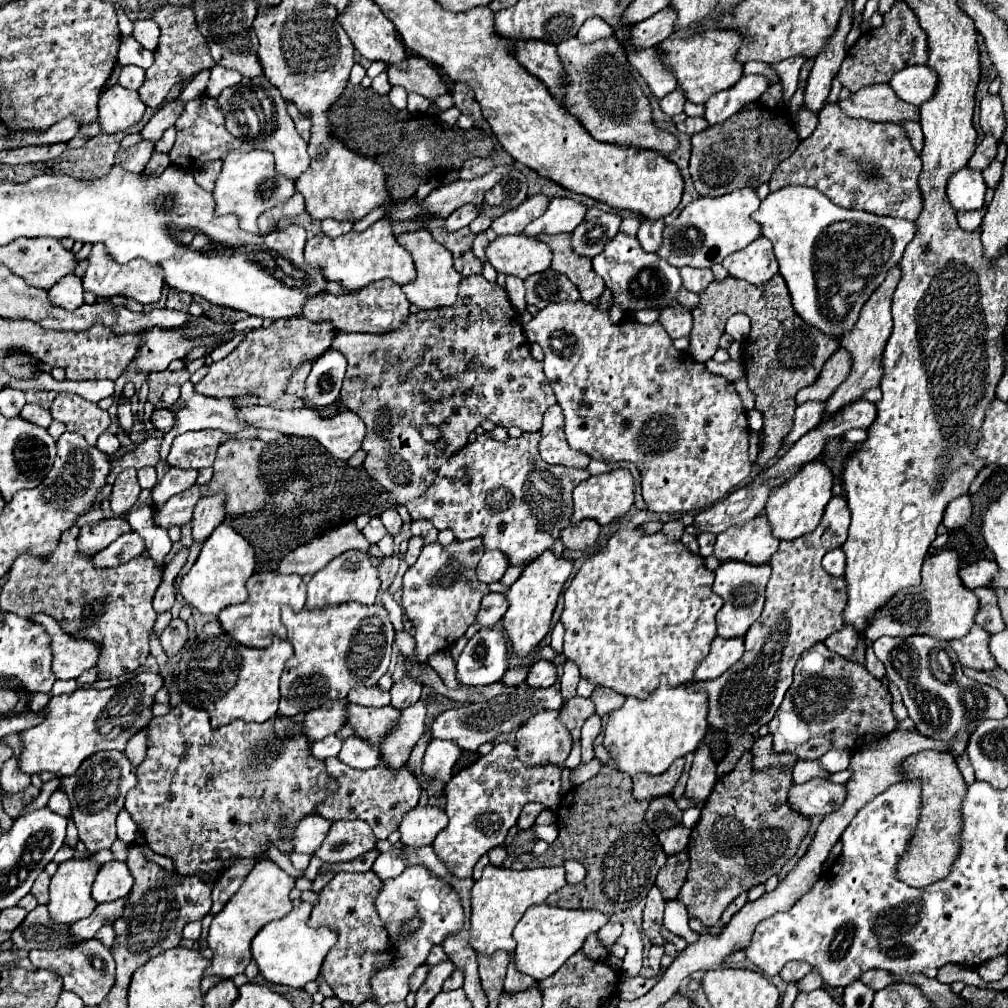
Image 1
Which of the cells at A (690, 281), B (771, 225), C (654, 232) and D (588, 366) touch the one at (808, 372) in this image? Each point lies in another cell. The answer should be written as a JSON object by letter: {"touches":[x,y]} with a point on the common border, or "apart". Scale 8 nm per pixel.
{"A":{"touches":[707,287]},"B":{"touches":[800,316]},"C":"apart","D":{"touches":[695,358]}}

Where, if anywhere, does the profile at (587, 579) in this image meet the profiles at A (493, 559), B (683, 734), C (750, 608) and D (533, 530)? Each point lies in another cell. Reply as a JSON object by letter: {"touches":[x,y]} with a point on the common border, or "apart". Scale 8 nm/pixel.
{"A":"apart","B":{"touches":[642,697]},"C":{"touches":[722,603]},"D":"apart"}

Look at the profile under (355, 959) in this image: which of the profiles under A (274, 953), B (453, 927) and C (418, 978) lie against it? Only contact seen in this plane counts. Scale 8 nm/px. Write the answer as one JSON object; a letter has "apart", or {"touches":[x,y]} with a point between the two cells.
{"A":{"touches":[325,926]},"B":{"touches":[387,938]},"C":"apart"}

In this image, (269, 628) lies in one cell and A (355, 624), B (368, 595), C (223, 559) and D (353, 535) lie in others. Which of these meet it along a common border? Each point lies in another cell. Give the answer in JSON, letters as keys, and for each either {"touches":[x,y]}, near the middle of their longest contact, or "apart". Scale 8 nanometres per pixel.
{"A":{"touches":[280,616]},"B":{"touches":[306,594]},"C":{"touches":[239,602]},"D":{"touches":[289,573]}}

